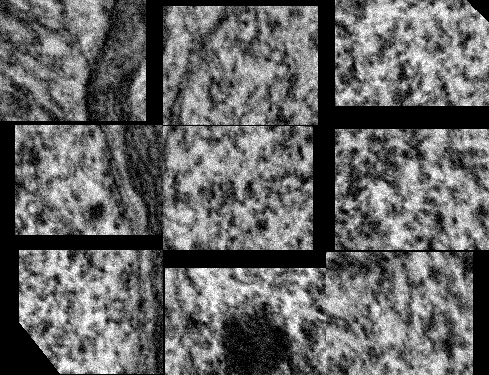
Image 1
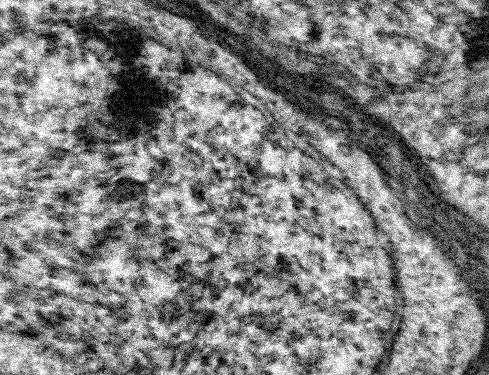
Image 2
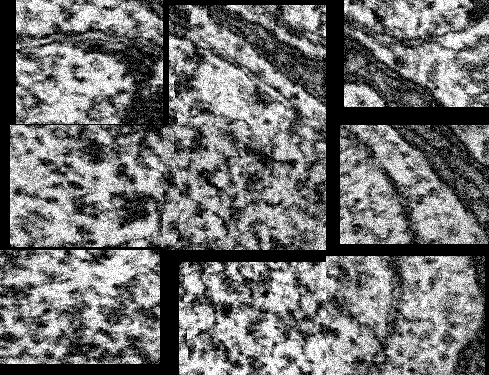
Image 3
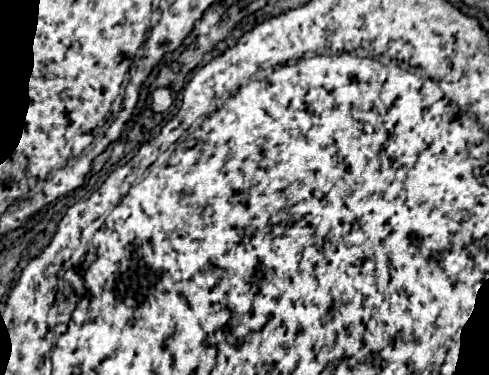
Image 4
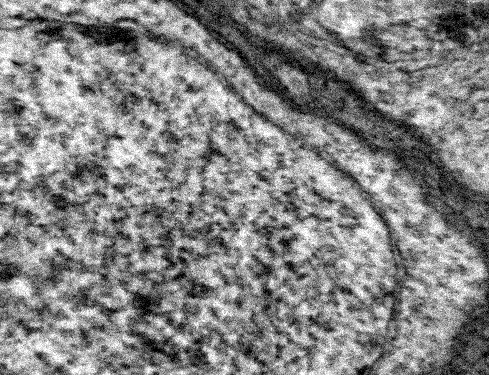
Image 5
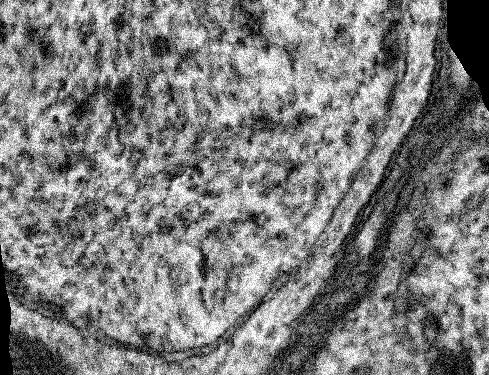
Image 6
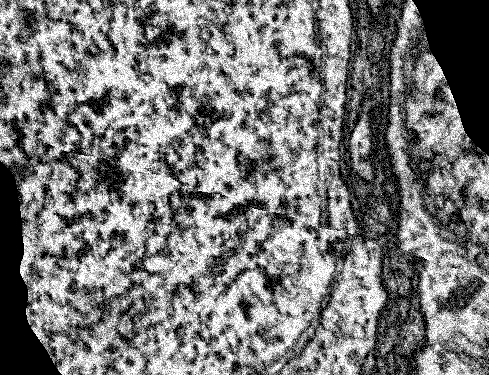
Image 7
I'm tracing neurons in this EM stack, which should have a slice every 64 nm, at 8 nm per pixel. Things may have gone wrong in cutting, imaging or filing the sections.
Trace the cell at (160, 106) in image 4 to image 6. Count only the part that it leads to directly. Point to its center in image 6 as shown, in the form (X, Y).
(365, 241)

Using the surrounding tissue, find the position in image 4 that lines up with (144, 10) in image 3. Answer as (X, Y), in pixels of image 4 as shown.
(34, 266)

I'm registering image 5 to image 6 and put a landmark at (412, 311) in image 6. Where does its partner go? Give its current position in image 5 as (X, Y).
(381, 43)

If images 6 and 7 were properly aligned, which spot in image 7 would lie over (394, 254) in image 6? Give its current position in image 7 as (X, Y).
(394, 171)

